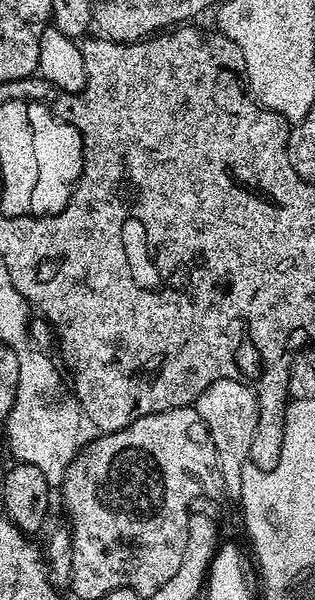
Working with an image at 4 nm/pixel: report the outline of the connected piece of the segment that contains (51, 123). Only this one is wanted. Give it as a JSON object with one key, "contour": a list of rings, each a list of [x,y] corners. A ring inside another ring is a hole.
{"contour":[[[30,103],[27,117],[30,122],[33,156],[37,161],[37,180],[34,184],[30,213],[35,216],[56,216],[71,200],[75,185],[83,172],[83,139],[70,121],[53,116],[46,103]]]}

